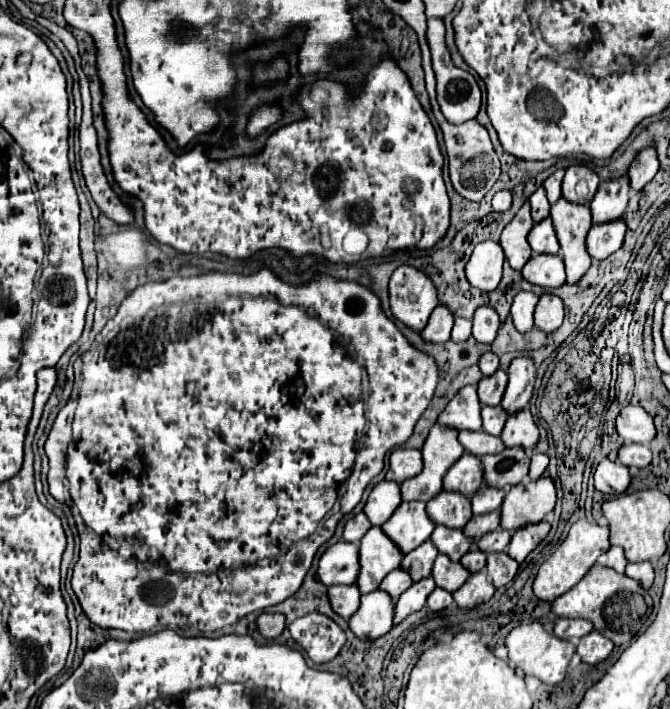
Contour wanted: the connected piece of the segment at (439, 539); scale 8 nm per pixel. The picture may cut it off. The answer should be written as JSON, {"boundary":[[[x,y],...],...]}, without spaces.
{"boundary":[[[437,525],[431,535],[431,543],[437,547],[439,553],[447,555],[453,563],[457,563],[461,555],[475,545],[475,539],[463,537],[461,529],[447,529],[443,525]]]}

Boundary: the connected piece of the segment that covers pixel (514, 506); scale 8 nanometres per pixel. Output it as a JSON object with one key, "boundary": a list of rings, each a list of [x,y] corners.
{"boundary":[[[541,477],[539,481],[523,481],[519,485],[513,485],[501,505],[501,529],[517,531],[529,523],[539,523],[553,511],[553,507],[555,507],[555,485],[549,477]]]}

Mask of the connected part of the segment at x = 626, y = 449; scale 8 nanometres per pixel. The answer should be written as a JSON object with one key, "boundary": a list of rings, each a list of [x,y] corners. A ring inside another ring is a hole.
{"boundary":[[[623,439],[623,447],[619,449],[619,461],[627,467],[647,467],[651,463],[651,451],[645,445],[635,445]]]}

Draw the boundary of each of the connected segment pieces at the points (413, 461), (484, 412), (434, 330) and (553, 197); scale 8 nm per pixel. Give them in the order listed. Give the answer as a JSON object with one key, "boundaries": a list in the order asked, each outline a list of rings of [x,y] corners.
{"boundaries":[[[[395,449],[389,457],[389,471],[385,475],[387,481],[403,483],[415,475],[419,475],[423,469],[421,451],[417,449]]],[[[497,405],[497,407],[483,407],[481,409],[481,417],[483,417],[483,431],[489,435],[501,435],[501,429],[507,421],[507,413]]],[[[437,305],[429,317],[427,327],[421,331],[421,337],[427,343],[445,343],[449,341],[451,327],[453,327],[453,317],[447,313],[447,309],[443,309],[443,305]]],[[[557,169],[557,171],[543,183],[543,189],[545,189],[545,193],[547,193],[547,201],[549,201],[549,203],[559,201],[559,197],[561,197],[561,181],[563,181],[563,175],[565,175],[565,171],[563,171],[563,169]]]]}

